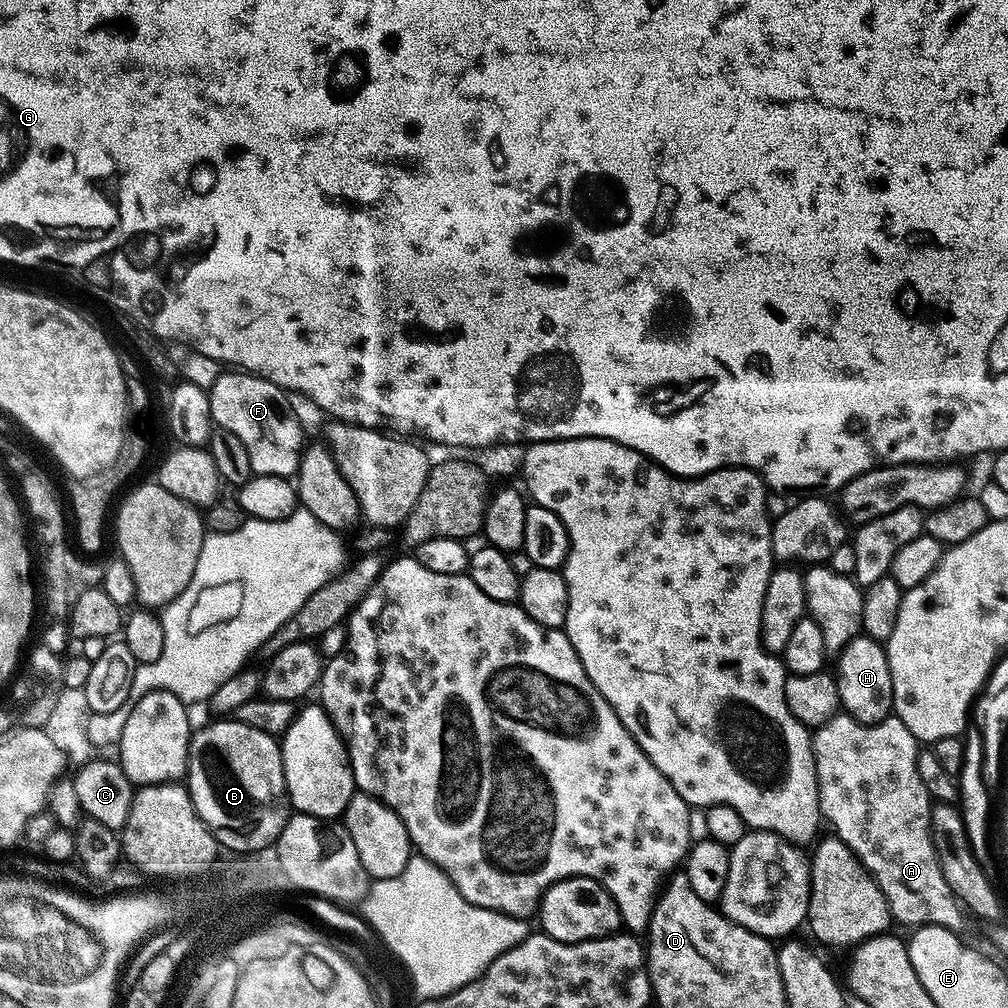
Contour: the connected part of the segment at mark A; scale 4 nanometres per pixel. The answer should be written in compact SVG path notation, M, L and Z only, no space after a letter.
M837 714L830 718L830 722L815 729L811 738L823 819L832 823L831 831L846 842L850 850L854 850L854 854L881 887L886 902L889 903L893 921L897 925L937 924L943 928L960 930L965 913L953 896L946 878L942 878L942 866L938 866L930 831L934 801L922 778L918 778L918 742L914 734L906 730L906 726L895 714L889 714L877 724L859 724L853 716Z

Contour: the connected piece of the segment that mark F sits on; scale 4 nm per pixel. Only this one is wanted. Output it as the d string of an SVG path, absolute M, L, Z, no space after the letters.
M224 370L218 382L207 389L207 393L213 425L217 429L230 430L230 434L235 434L242 446L246 446L246 454L250 454L250 466L255 475L295 477L306 439L300 429L299 418L288 405L289 397L283 388L250 372Z

